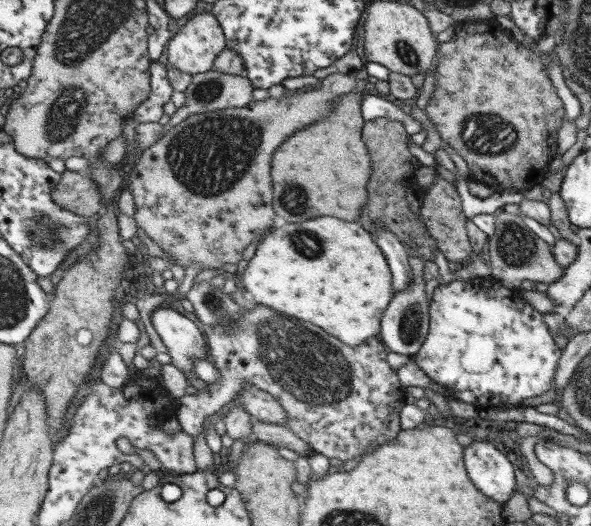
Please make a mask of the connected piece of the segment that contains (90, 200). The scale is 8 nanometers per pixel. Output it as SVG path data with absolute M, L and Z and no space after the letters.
M63 171L59 183L50 191L50 197L55 205L85 218L102 209L97 186L92 179L79 172Z

